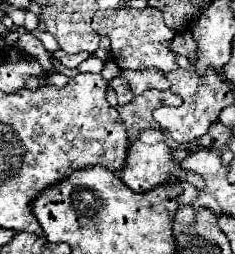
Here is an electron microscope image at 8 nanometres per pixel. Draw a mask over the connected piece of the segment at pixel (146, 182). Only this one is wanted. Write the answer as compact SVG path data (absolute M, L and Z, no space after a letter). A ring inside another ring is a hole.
M146 129L140 133L140 137L136 141L130 143L130 149L128 149L128 161L126 161L126 167L120 171L120 179L132 189L132 191L138 191L138 193L146 193L158 185L166 185L166 183L172 183L172 179L176 181L186 181L190 185L194 185L196 189L202 189L206 183L202 183L202 177L200 175L194 175L192 171L184 171L182 165L178 161L174 161L172 157L172 149L166 145L164 141L164 135L162 131L158 129Z

